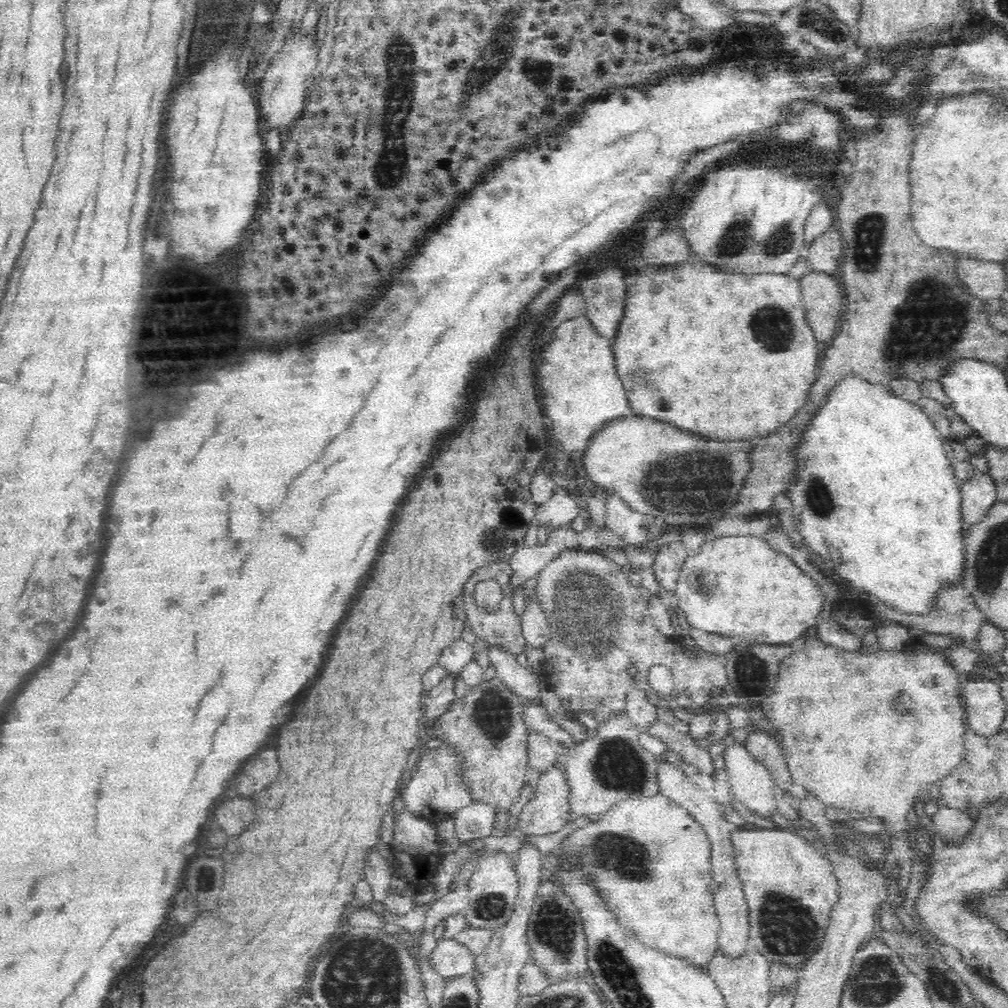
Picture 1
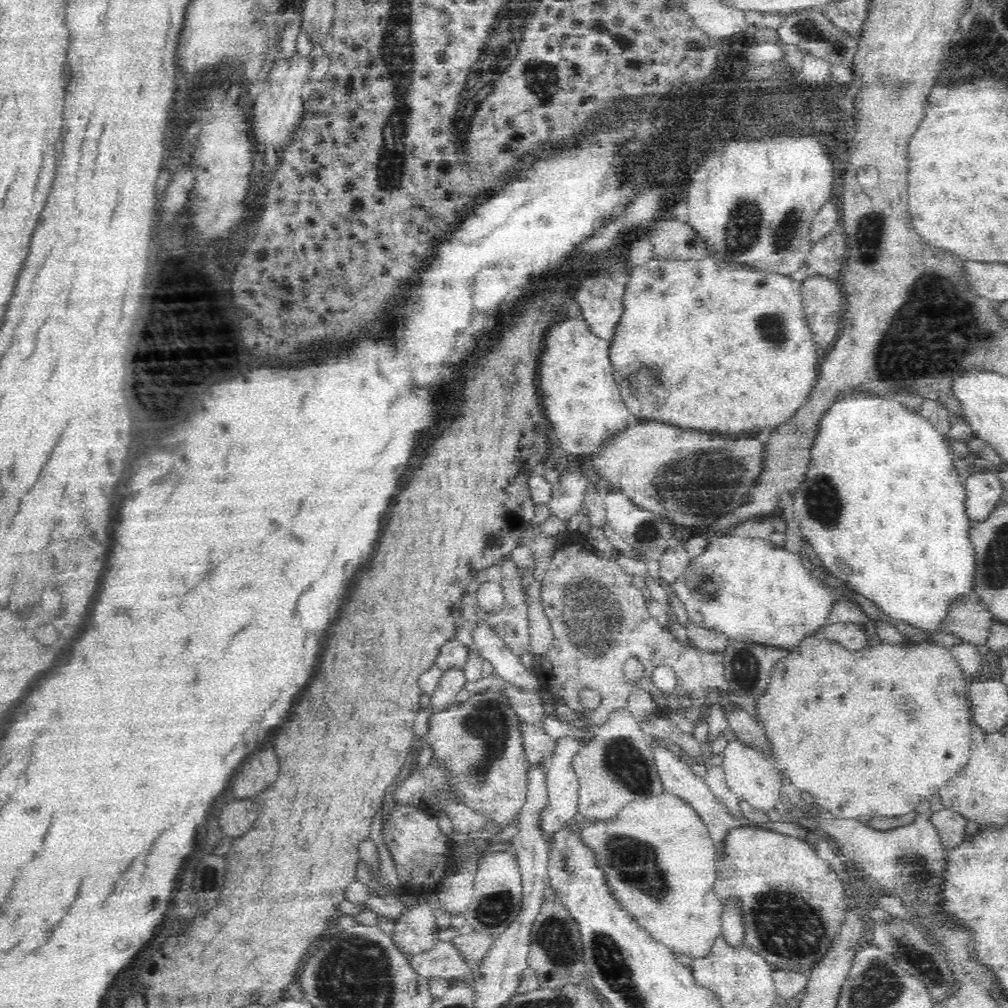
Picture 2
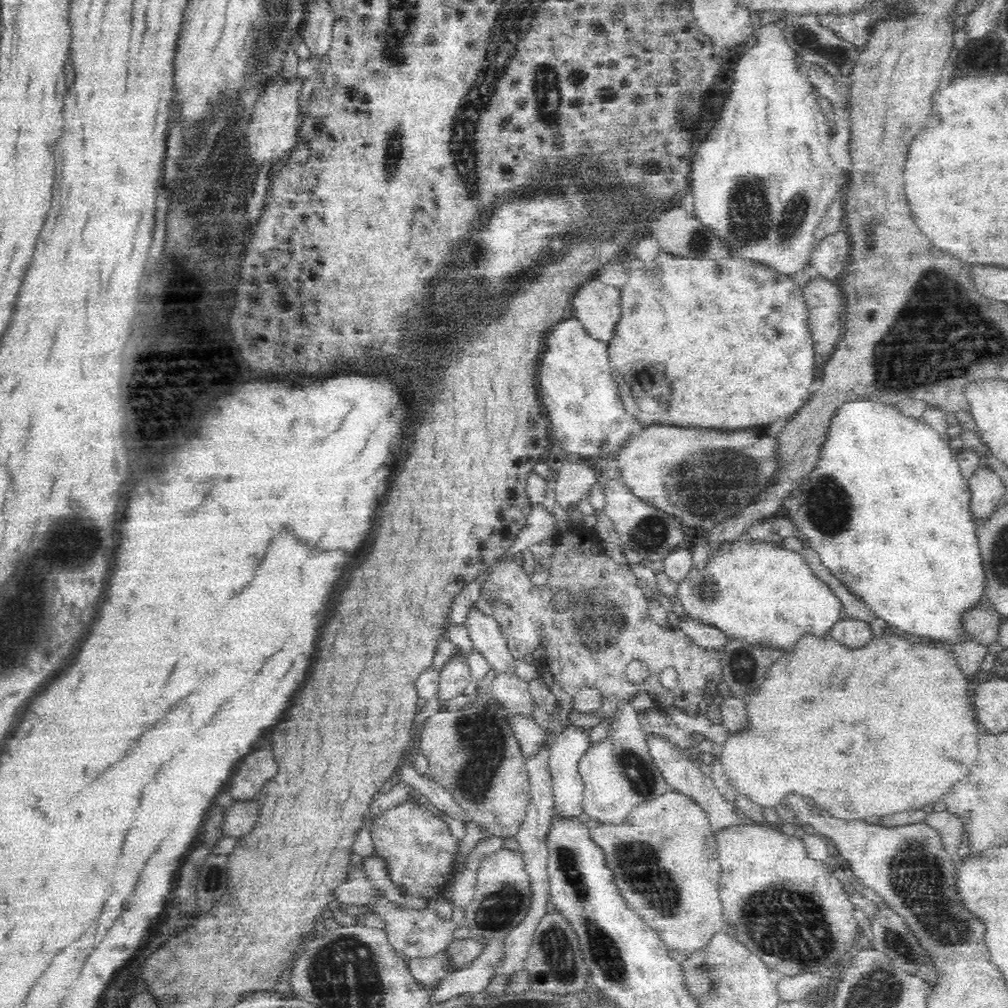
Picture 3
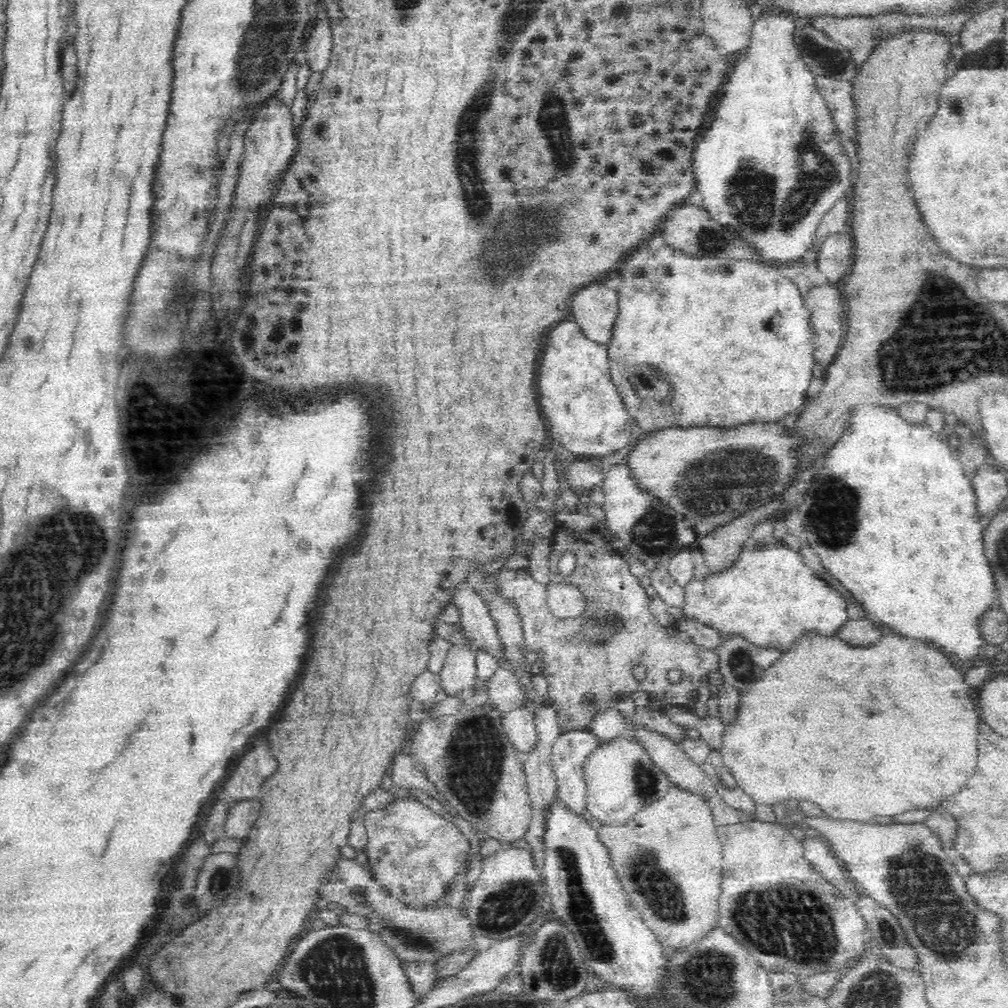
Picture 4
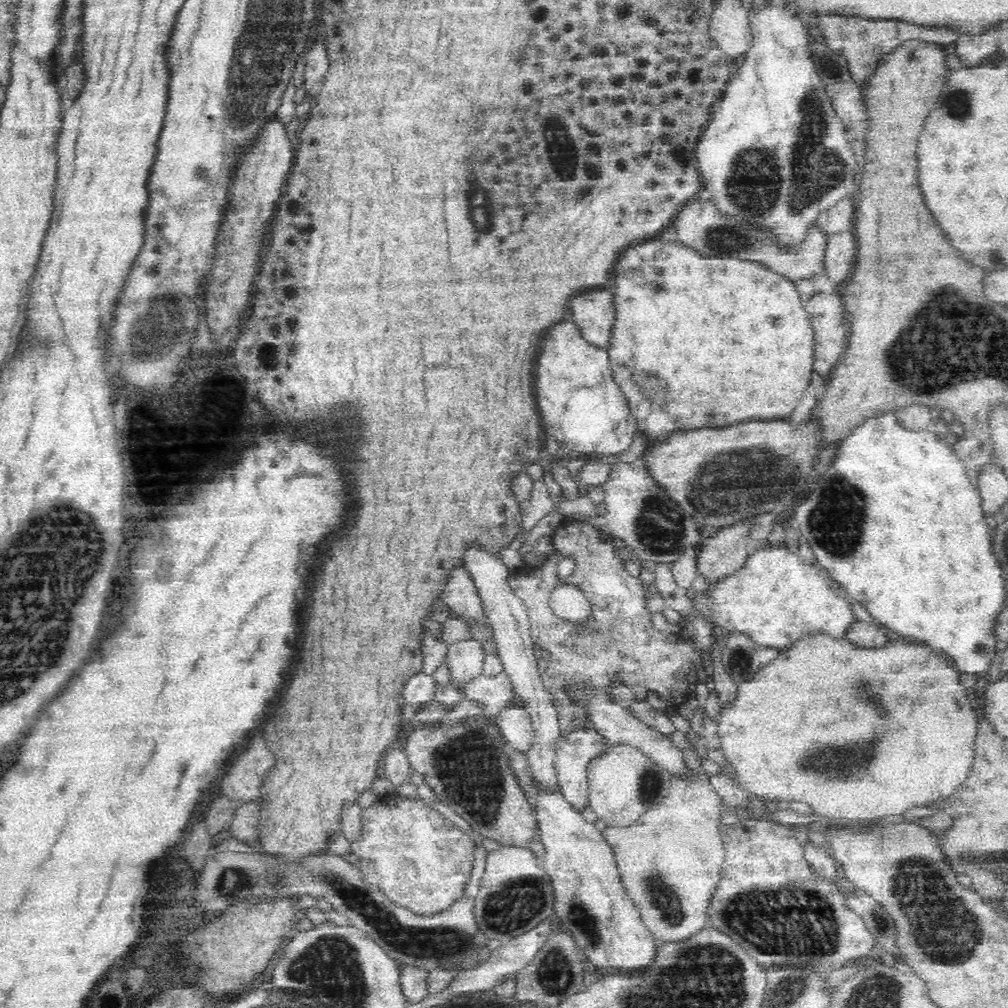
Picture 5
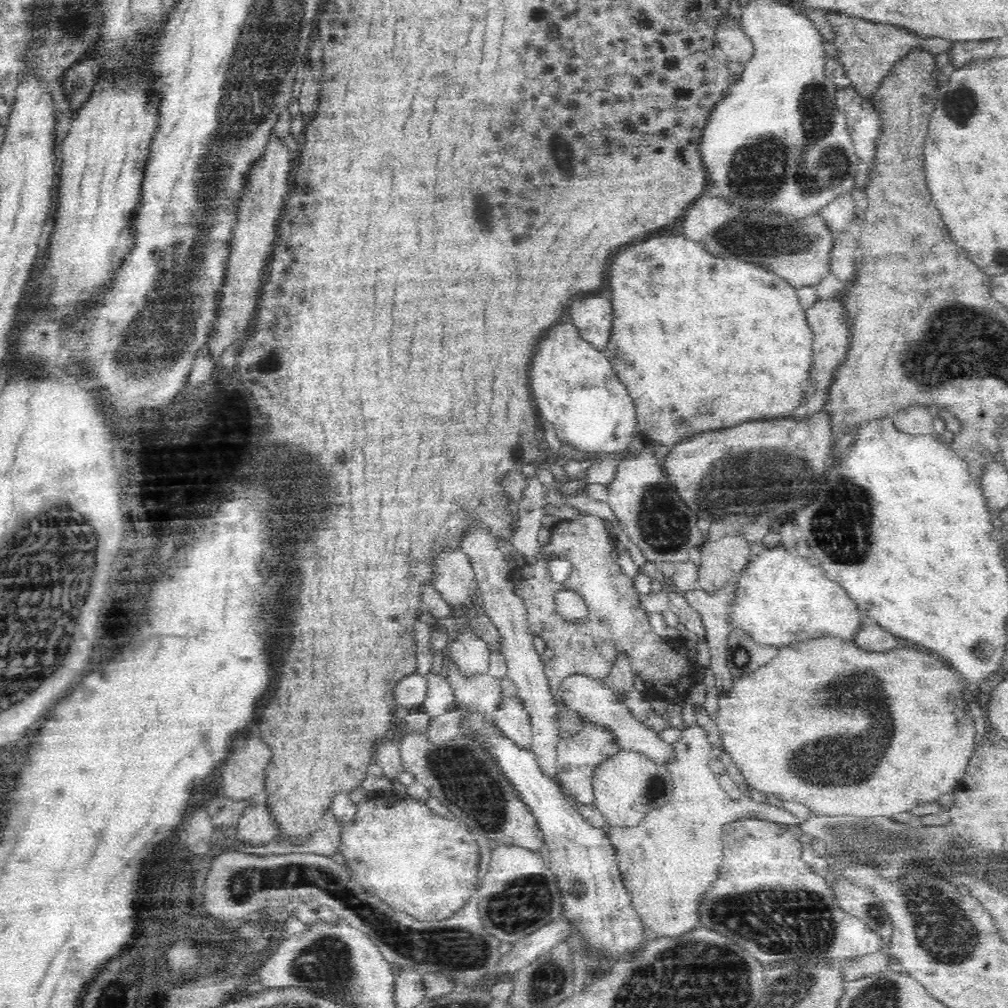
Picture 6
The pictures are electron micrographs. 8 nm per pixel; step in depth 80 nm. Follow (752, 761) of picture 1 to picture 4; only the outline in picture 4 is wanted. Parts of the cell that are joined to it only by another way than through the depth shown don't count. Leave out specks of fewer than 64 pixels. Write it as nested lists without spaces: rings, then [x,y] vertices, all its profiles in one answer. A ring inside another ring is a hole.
[[[804,633],[774,664],[770,665],[770,668],[764,670],[760,680],[750,684],[750,688],[742,690],[738,720],[732,726],[726,726],[724,744],[720,749],[721,759],[731,776],[735,778],[737,786],[758,804],[770,806],[782,800],[808,800],[817,804],[826,816],[855,822],[872,822],[875,816],[894,816],[907,810],[940,809],[942,802],[957,793],[974,774],[977,765],[977,742],[982,721],[968,692],[970,689],[964,682],[961,665],[942,649],[920,639],[900,636],[897,633],[882,634],[870,646],[849,646],[835,634],[820,636],[816,633]]]

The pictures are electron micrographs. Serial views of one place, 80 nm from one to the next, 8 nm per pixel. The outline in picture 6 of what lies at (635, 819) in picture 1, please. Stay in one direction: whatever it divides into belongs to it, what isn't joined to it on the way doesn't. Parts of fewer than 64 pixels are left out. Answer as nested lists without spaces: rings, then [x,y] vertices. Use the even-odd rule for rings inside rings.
[[[694,722],[690,728],[681,732],[681,736],[672,745],[676,749],[676,762],[665,765],[673,778],[673,791],[668,802],[646,813],[638,826],[614,826],[606,833],[616,850],[619,871],[625,888],[628,888],[632,896],[632,904],[642,916],[644,924],[657,938],[678,938],[684,936],[684,932],[690,932],[700,926],[698,910],[702,906],[702,898],[710,890],[712,882],[718,880],[718,868],[724,859],[723,827],[726,823],[738,821],[738,818],[745,814],[744,805],[740,801],[733,801],[717,785],[716,772],[712,771],[709,765],[713,762],[710,756],[712,748],[706,729]]]

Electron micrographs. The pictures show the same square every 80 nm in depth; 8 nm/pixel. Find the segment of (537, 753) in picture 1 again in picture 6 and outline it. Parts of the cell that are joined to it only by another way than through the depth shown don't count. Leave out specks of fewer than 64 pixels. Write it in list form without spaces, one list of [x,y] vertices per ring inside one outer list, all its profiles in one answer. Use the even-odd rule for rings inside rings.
[[[504,696],[500,708],[490,717],[496,729],[521,750],[531,750],[533,741],[529,714],[516,696]]]

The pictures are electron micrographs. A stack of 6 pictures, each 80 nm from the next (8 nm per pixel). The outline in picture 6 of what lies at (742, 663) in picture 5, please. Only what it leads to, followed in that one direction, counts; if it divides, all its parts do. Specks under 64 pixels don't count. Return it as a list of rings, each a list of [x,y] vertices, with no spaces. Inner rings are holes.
[[[739,629],[729,632],[728,648],[727,665],[736,679],[744,678],[778,656],[776,648],[754,642],[750,635]]]

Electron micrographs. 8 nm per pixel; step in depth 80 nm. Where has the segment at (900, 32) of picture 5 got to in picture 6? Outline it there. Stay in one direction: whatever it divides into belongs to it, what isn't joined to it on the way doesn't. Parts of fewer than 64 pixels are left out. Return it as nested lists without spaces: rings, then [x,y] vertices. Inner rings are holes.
[[[836,12],[827,13],[828,26],[834,32],[834,46],[838,50],[838,60],[844,65],[846,75],[854,87],[871,100],[871,94],[877,89],[883,76],[891,66],[914,47],[920,47],[940,54],[946,52],[954,41],[942,37],[925,36],[912,33],[908,27],[890,23],[875,23],[858,17],[850,17]]]

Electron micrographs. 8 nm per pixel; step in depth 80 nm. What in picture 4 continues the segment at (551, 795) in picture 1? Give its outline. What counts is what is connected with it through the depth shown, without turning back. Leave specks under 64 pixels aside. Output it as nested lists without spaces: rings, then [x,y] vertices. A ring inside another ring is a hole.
[[[569,730],[562,732],[555,740],[553,753],[551,756],[551,765],[555,774],[556,790],[558,801],[561,802],[563,808],[572,814],[582,814],[587,811],[586,797],[587,784],[583,777],[583,762],[586,757],[600,745],[596,736],[587,730]]]

